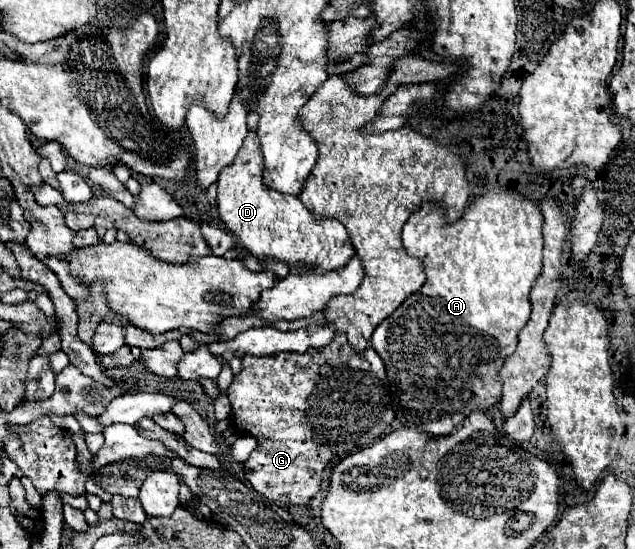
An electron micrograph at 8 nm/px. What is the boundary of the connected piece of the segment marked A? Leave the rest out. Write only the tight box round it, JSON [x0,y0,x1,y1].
[370,191,542,439]

